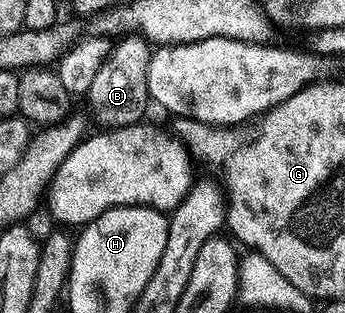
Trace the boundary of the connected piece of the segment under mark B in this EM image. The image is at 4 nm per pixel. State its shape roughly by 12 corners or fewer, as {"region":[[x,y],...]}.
{"region":[[141,33],[111,45],[89,88],[99,127],[143,121],[152,46]]}

